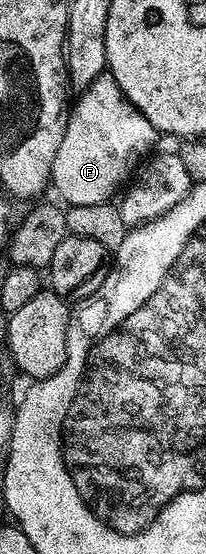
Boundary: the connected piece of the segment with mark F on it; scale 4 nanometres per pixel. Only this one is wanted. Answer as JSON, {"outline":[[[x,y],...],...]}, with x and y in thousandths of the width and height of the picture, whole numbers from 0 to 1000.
{"outline":[[[524,128],[490,132],[374,173],[379,184],[354,184],[325,209],[325,242],[311,244],[291,273],[272,274],[267,298],[248,305],[252,336],[320,361],[325,372],[534,363],[549,348],[568,350],[617,332],[612,318],[636,310],[631,319],[694,296],[699,287],[733,282],[728,267],[748,253],[777,247],[738,222],[718,222],[718,215],[699,215],[689,202],[602,171],[602,164],[583,164],[563,143]]]}

